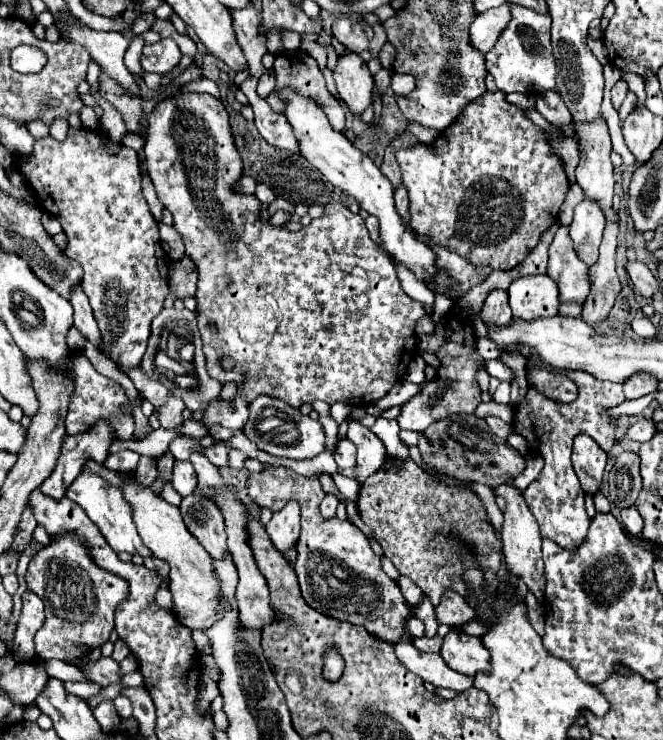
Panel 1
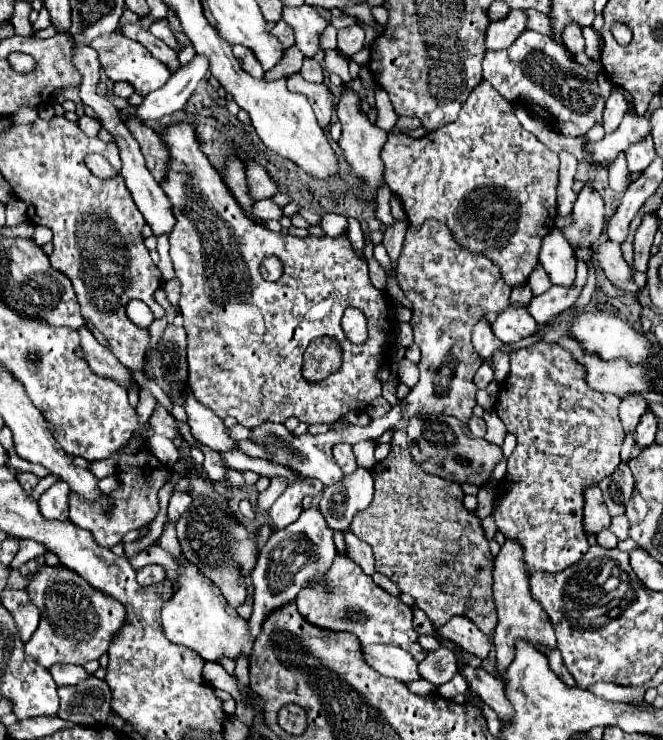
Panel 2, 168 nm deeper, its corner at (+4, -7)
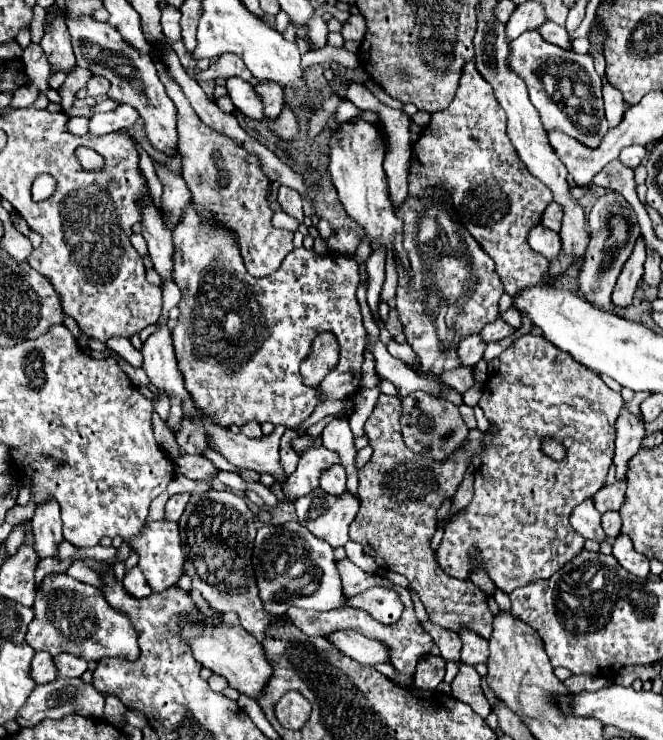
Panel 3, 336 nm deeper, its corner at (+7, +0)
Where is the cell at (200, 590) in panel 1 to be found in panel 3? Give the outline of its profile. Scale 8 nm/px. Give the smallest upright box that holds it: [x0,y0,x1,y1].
[184,615,272,701]

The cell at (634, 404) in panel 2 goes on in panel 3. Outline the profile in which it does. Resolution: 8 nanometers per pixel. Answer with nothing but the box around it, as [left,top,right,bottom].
[614,413,646,481]

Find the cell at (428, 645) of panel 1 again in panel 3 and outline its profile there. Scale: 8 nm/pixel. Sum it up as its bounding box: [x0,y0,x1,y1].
[414,655,446,689]

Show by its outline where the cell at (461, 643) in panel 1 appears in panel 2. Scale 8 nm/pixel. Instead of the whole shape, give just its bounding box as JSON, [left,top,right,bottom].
[461,664,513,722]

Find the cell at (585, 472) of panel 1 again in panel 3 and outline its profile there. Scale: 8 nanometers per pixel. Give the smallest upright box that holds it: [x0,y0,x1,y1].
[570,499,606,543]

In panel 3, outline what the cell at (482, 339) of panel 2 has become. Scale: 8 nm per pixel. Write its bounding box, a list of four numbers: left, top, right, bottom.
[458,335,486,367]

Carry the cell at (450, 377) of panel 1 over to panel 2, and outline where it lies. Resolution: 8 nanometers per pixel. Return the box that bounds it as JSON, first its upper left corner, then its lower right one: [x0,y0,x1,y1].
[397,220,511,426]

